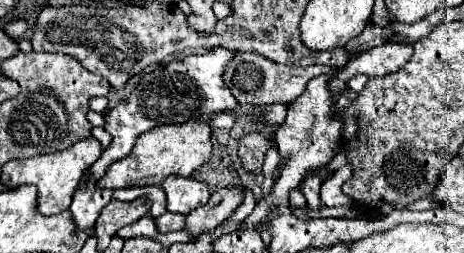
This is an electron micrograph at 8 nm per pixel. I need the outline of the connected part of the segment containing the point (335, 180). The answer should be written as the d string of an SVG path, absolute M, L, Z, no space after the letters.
M346 164L344 167L338 169L332 177L328 177L324 181L322 191L320 191L320 197L322 197L322 203L326 207L334 207L334 205L354 205L354 199L348 197L348 195L344 195L342 189L340 189L351 175L352 168Z

